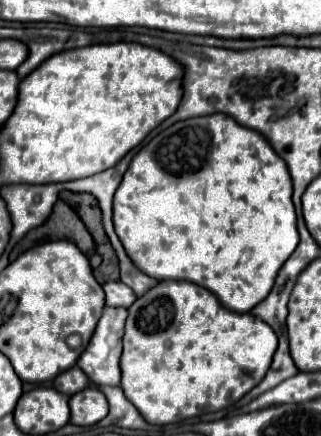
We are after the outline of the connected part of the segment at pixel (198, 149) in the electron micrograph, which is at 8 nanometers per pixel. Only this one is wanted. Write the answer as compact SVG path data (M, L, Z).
M221 112L175 122L173 126L161 130L149 144L145 144L135 154L135 158L131 160L131 164L123 176L121 188L115 192L113 224L115 224L115 232L121 240L127 256L133 260L133 264L137 264L137 268L141 268L141 272L145 272L147 276L153 276L157 280L167 280L167 278L189 280L203 288L209 288L221 300L221 304L233 312L249 312L257 302L267 298L279 268L293 254L293 250L299 242L297 216L295 216L295 208L291 202L291 176L287 170L287 164L277 156L277 152L273 152L271 144L259 132L253 132L251 128L237 124L231 116L221 114Z

